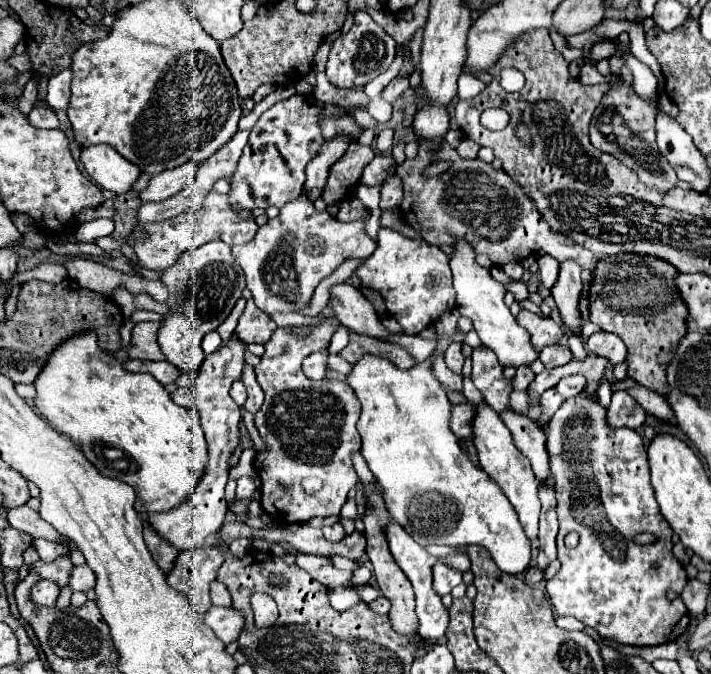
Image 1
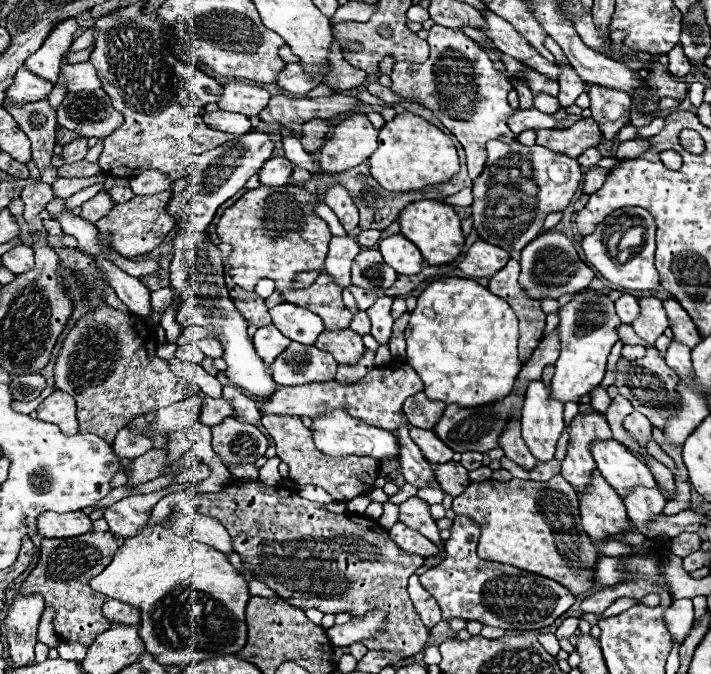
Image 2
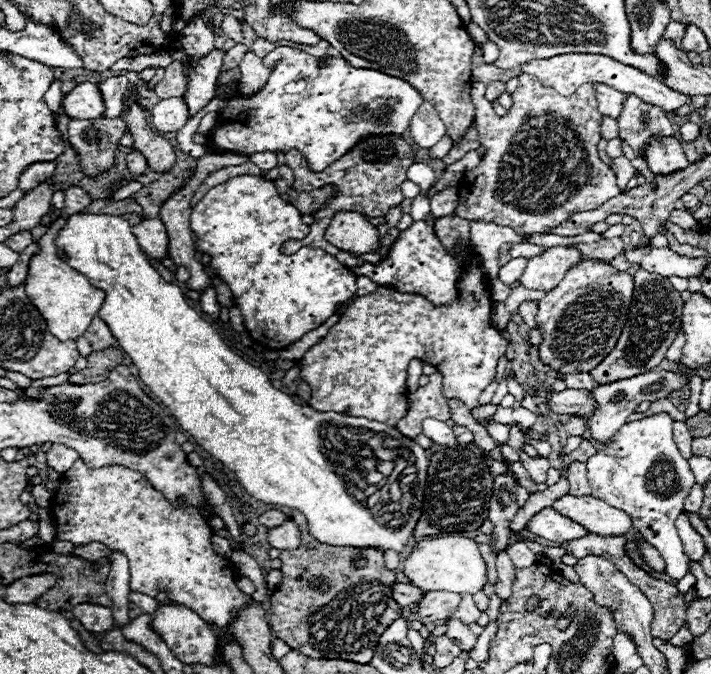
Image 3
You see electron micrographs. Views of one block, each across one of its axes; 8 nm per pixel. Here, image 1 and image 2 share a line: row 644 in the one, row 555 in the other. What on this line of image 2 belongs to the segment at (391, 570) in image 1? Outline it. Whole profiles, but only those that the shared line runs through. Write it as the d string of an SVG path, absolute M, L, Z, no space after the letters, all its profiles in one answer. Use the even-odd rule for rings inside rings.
M396 522L392 528L390 528L390 538L402 548L406 550L408 554L418 554L418 556L434 556L438 552L438 548L426 538L422 536L420 532L408 528L406 524L402 522Z

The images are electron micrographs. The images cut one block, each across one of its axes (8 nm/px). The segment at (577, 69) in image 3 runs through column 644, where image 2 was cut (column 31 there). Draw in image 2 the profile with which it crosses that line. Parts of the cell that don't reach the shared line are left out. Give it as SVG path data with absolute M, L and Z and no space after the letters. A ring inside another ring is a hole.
M20 68L14 76L14 82L6 90L6 100L8 102L20 102L20 100L42 100L52 92L54 84L46 82L26 68Z

